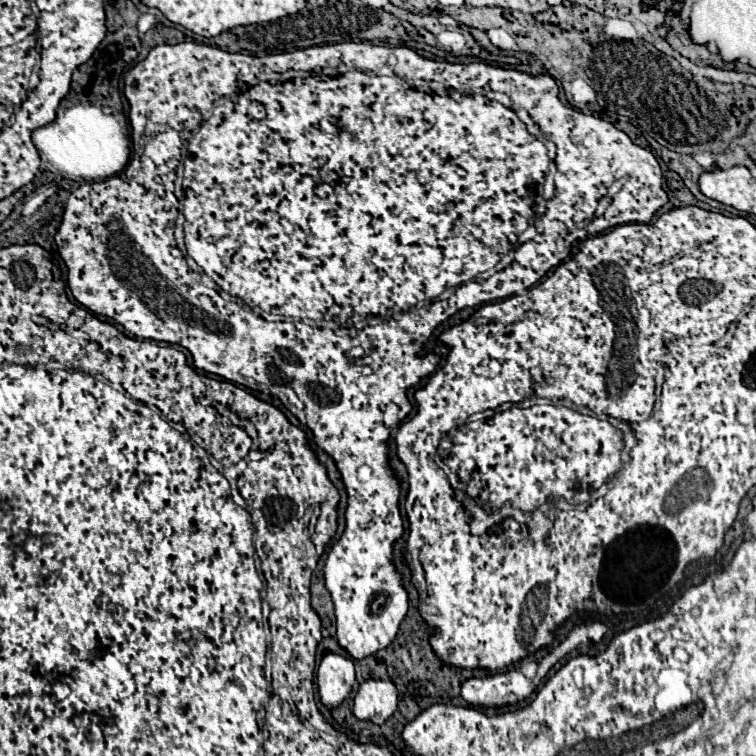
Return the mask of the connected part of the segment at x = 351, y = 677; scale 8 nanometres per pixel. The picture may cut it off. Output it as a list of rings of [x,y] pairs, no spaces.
[[[325,654],[317,670],[317,686],[321,702],[329,708],[341,704],[355,684],[355,664],[341,654]]]

